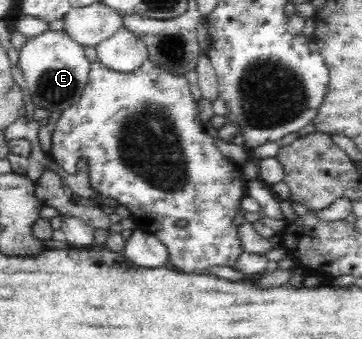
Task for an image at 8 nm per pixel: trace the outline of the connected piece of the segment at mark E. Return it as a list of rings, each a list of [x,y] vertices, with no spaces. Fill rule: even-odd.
[[[48,30],[39,36],[27,38],[25,45],[18,52],[18,64],[21,67],[25,82],[27,82],[32,103],[36,107],[47,109],[49,114],[61,113],[79,101],[88,81],[91,63],[84,54],[84,48],[75,43],[69,35],[63,31]]]

